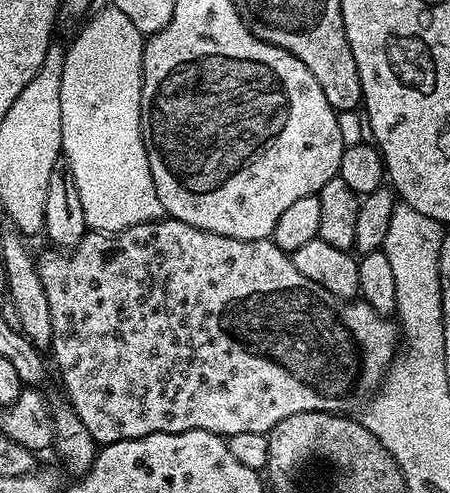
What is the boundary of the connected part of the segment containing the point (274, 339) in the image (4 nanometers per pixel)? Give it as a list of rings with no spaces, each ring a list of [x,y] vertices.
[[[167,216],[162,220],[128,226],[116,234],[87,232],[70,252],[55,253],[40,257],[37,262],[41,284],[45,288],[53,316],[53,336],[49,350],[55,353],[63,386],[67,389],[65,397],[77,416],[81,416],[81,424],[89,428],[96,444],[108,446],[150,434],[176,434],[190,430],[204,430],[220,436],[237,433],[266,435],[281,420],[297,412],[323,410],[326,414],[346,415],[358,411],[364,403],[375,397],[397,357],[397,326],[390,317],[378,314],[367,302],[339,298],[321,288],[321,284],[297,272],[288,251],[277,248],[274,242],[265,238],[233,240],[229,236],[198,230]]]

